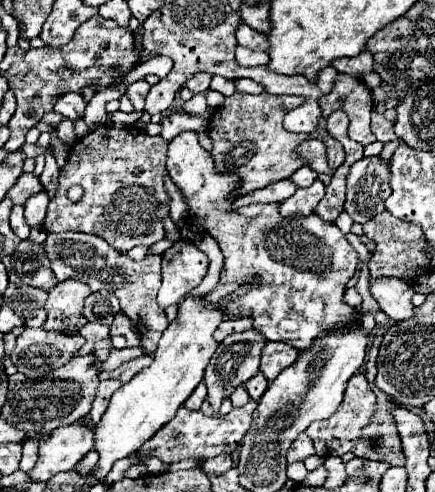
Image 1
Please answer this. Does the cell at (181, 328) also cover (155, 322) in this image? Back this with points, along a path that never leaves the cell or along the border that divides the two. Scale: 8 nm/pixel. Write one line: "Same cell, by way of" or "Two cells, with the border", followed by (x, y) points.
Two cells, with the border (152, 355), (155, 353), (155, 350), (157, 349), (159, 340), (162, 338), (163, 332), (167, 330), (170, 324)

